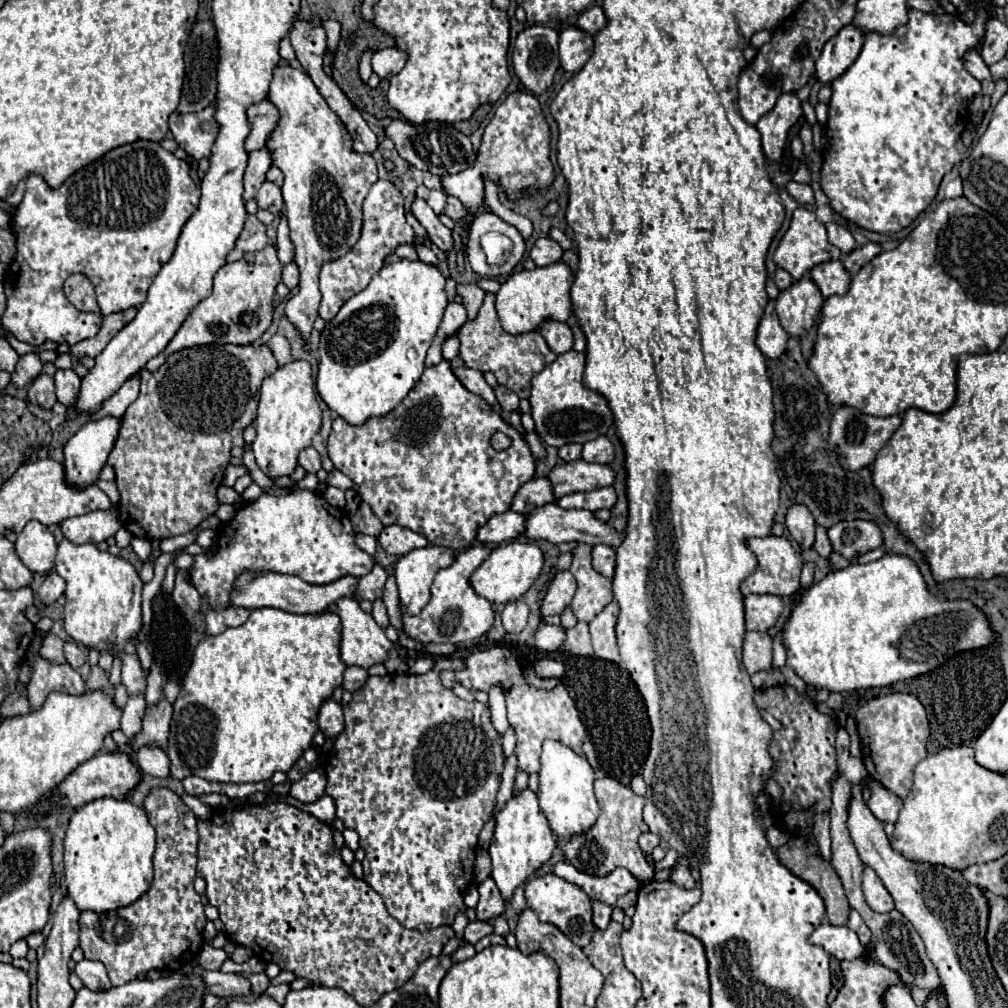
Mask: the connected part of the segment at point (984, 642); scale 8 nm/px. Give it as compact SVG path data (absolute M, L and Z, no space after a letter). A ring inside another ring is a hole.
M886 553L884 557L880 557L878 561L870 561L870 563L850 563L844 569L838 571L830 571L820 583L814 583L808 593L802 597L802 601L792 609L792 617L784 627L784 645L788 649L788 659L786 659L786 667L794 669L808 685L814 685L816 689L826 687L828 691L854 691L854 689L870 689L870 687L888 687L896 681L902 679L912 679L918 675L924 675L936 667L940 667L944 661L948 661L950 657L954 657L960 651L974 651L974 649L986 649L996 641L996 633L992 629L990 619L970 601L966 599L944 599L938 595L932 595L928 591L928 585L918 569L918 565L908 557L908 555L898 555L898 553Z

